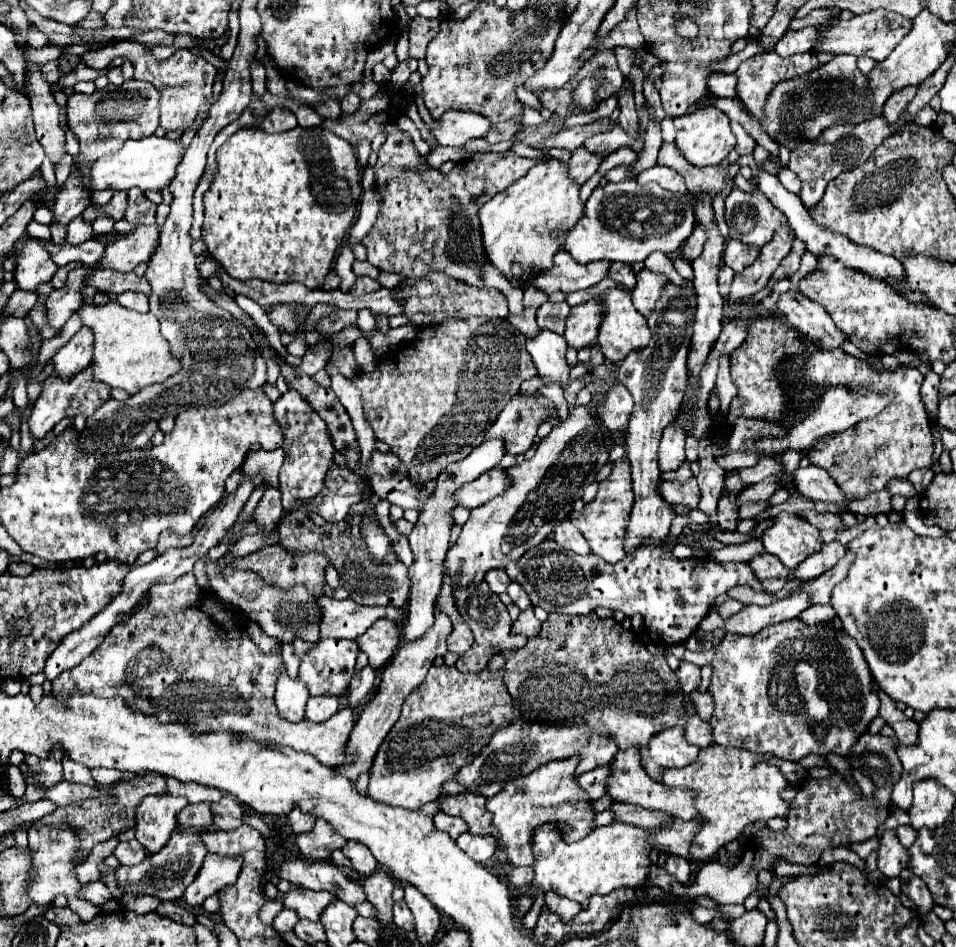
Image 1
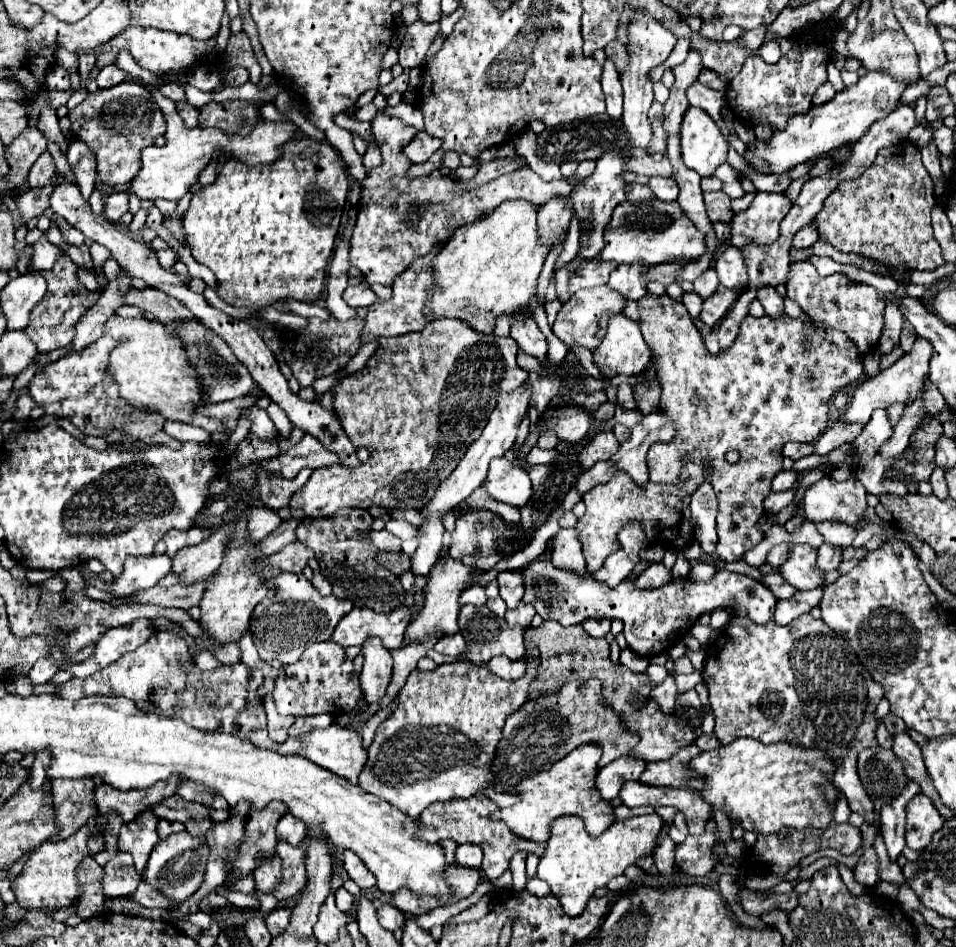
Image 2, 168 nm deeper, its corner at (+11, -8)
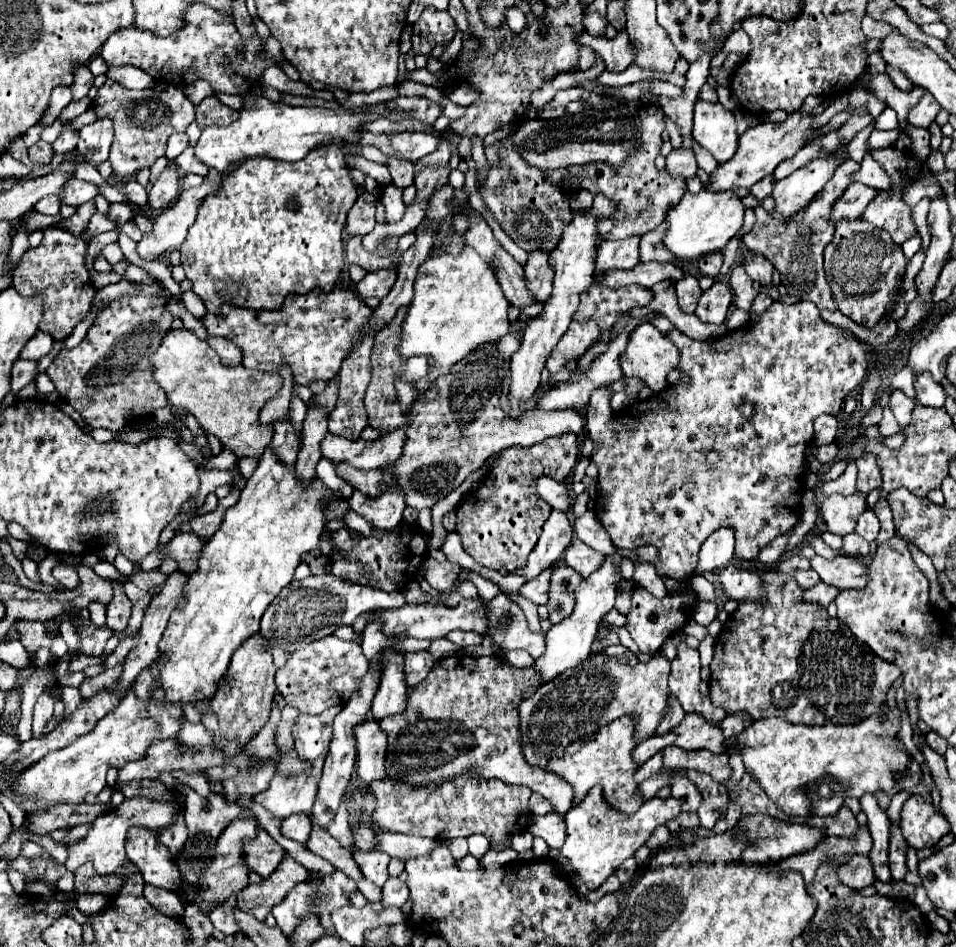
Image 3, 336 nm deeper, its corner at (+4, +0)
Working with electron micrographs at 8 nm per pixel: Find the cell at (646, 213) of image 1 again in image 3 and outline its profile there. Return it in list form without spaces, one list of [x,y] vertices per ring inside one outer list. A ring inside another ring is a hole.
[[[703,190],[699,194],[685,192],[681,202],[677,206],[673,206],[665,216],[667,230],[663,234],[663,246],[669,252],[673,252],[675,258],[681,262],[699,260],[701,256],[719,252],[741,230],[743,210],[745,208],[743,208],[739,196],[735,196],[731,190],[729,192]]]

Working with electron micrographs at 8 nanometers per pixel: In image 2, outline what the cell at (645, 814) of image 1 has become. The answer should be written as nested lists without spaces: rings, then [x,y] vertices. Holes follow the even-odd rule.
[[[676,814],[676,818],[674,818],[674,822],[670,824],[668,836],[676,842],[676,844],[680,844],[680,842],[684,842],[684,838],[688,836],[688,828],[686,828],[686,822],[684,822],[684,814]]]

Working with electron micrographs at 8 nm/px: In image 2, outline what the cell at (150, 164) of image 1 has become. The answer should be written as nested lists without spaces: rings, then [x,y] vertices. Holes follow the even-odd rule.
[[[152,92],[154,100],[158,102],[160,110],[166,116],[168,122],[168,132],[166,140],[168,144],[158,148],[150,146],[142,150],[142,170],[136,174],[136,178],[128,184],[130,190],[128,194],[134,194],[142,200],[156,200],[156,198],[166,198],[166,200],[180,200],[190,184],[194,184],[200,176],[200,172],[212,162],[214,154],[216,156],[226,156],[226,158],[240,158],[240,162],[248,162],[248,166],[256,164],[268,164],[276,162],[282,154],[282,146],[290,142],[296,134],[296,124],[294,122],[270,122],[258,116],[258,122],[254,130],[248,136],[240,134],[224,134],[222,130],[202,130],[202,128],[188,128],[182,120],[182,116],[176,110],[176,104],[162,96],[160,92]]]

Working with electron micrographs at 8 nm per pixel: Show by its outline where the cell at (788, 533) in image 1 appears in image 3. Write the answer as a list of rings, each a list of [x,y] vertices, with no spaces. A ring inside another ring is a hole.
[[[815,556],[811,560],[811,568],[819,574],[821,582],[837,586],[839,590],[865,586],[865,570],[867,568],[849,556],[837,556],[835,560]]]

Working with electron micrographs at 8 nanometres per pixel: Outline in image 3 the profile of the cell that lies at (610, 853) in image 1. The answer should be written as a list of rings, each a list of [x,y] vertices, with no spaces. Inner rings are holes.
[[[595,786],[587,792],[587,796],[577,806],[573,806],[565,814],[567,838],[561,848],[561,854],[577,870],[577,878],[585,884],[585,888],[597,890],[605,882],[605,878],[609,878],[617,870],[617,866],[623,860],[633,856],[639,850],[639,846],[647,842],[647,838],[659,824],[667,824],[669,820],[679,816],[681,804],[683,802],[679,802],[677,798],[667,798],[667,800],[651,798],[647,800],[647,804],[643,804],[643,808],[639,808],[631,816],[615,814],[607,806],[607,802],[603,802],[603,796],[599,794],[599,788]]]

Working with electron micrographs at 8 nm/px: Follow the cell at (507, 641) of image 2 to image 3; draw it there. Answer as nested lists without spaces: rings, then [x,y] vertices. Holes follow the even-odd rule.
[[[499,594],[493,600],[485,600],[481,608],[487,614],[487,636],[491,636],[493,646],[497,646],[501,650],[517,650],[517,648],[521,648],[521,650],[527,650],[533,658],[539,658],[543,654],[543,650],[545,650],[545,638],[541,634],[529,630],[523,610],[509,596]]]

